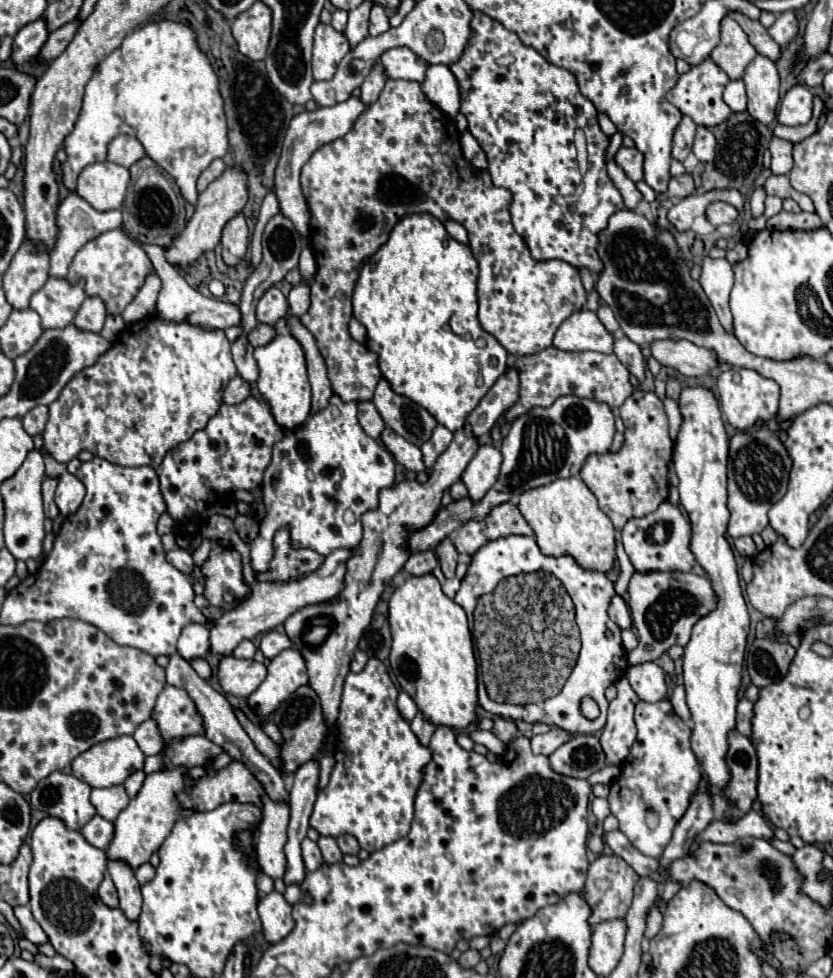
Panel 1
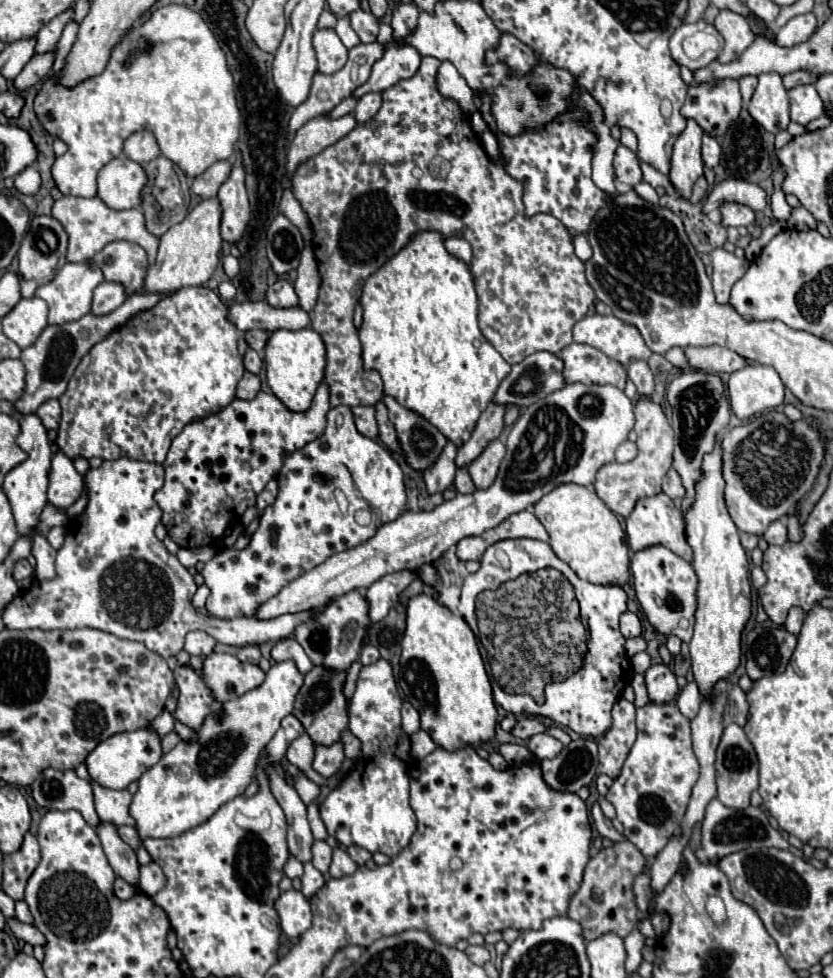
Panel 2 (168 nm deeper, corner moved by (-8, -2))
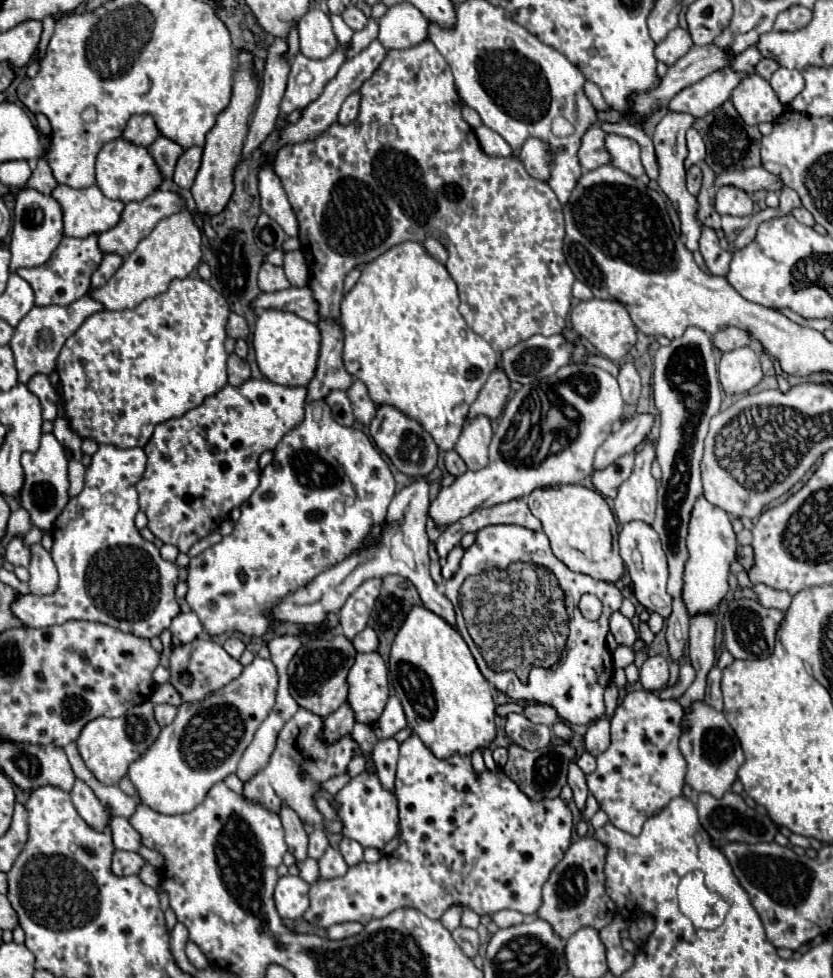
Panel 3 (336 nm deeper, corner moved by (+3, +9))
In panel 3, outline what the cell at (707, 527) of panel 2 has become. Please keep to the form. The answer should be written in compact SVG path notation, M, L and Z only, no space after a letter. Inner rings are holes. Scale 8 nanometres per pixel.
M699 496L691 512L691 524L687 534L687 568L683 572L683 604L687 604L687 614L697 616L703 612L715 614L721 600L729 592L729 566L737 558L735 532L731 528L731 518L725 510L711 504L705 496Z

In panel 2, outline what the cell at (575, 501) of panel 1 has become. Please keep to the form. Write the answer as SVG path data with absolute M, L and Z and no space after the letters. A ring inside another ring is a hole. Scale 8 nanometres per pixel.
M558 485L534 505L534 513L546 527L554 553L568 563L580 579L596 585L620 587L628 581L630 563L622 525L592 487Z

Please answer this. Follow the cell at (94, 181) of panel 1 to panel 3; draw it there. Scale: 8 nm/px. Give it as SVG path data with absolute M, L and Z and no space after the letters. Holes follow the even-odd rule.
M117 138L109 144L105 144L99 154L97 154L97 162L95 162L95 170L97 170L97 186L99 190L111 198L111 200L123 200L133 202L133 200L143 200L145 196L149 196L151 192L155 192L161 184L161 176L159 170L149 154L147 148L143 146L135 146L123 138Z

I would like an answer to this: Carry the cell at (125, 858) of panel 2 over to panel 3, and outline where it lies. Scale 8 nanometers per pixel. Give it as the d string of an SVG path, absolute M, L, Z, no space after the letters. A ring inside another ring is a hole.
M81 780L75 782L75 786L71 790L71 800L73 800L73 806L77 808L79 816L91 828L95 828L97 832L103 832L107 828L111 816L109 816L105 806L99 802L99 798L93 794L93 790L85 782L81 782Z

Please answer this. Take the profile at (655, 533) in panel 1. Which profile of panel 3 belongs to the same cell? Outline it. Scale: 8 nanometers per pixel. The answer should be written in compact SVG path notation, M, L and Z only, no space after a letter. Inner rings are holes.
M645 446L645 450L635 458L633 474L619 488L613 508L621 524L627 524L631 520L643 520L645 524L651 524L651 520L655 518L657 482L651 476L653 458L653 446Z

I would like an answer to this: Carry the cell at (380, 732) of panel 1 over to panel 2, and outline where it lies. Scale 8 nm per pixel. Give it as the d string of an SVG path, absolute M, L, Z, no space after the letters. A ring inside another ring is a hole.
M378 659L362 667L350 699L350 731L362 741L362 757L356 761L350 777L346 777L338 789L330 791L320 809L328 833L336 837L340 845L356 845L370 853L380 851L394 857L410 843L416 831L416 815L408 795L408 767L412 763L410 739L400 727L400 707L402 699L390 663Z

